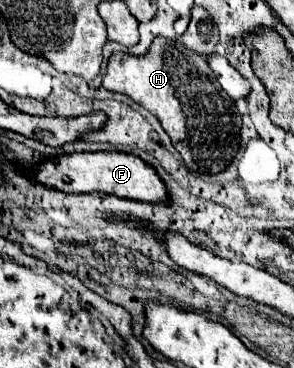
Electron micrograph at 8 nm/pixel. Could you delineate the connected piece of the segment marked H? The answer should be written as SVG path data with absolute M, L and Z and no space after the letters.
M156 37L146 57L112 53L106 75L102 77L102 87L114 93L124 93L154 113L170 135L172 145L182 155L186 167L192 171L218 173L230 165L238 151L242 121L234 107L234 99L230 99L218 85L206 57L186 49L180 41Z

